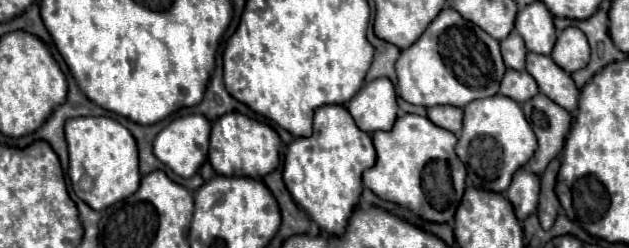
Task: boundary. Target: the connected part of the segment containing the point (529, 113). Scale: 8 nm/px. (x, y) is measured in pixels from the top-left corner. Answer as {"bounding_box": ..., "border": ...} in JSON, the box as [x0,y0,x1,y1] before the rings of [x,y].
{"bounding_box":[521,93,571,175],"border":[[[537,93],[533,99],[525,101],[521,109],[525,111],[529,125],[533,127],[533,133],[537,135],[537,151],[529,159],[527,167],[533,173],[541,175],[547,163],[553,157],[557,157],[563,149],[565,137],[571,127],[571,113],[543,93]]]}

